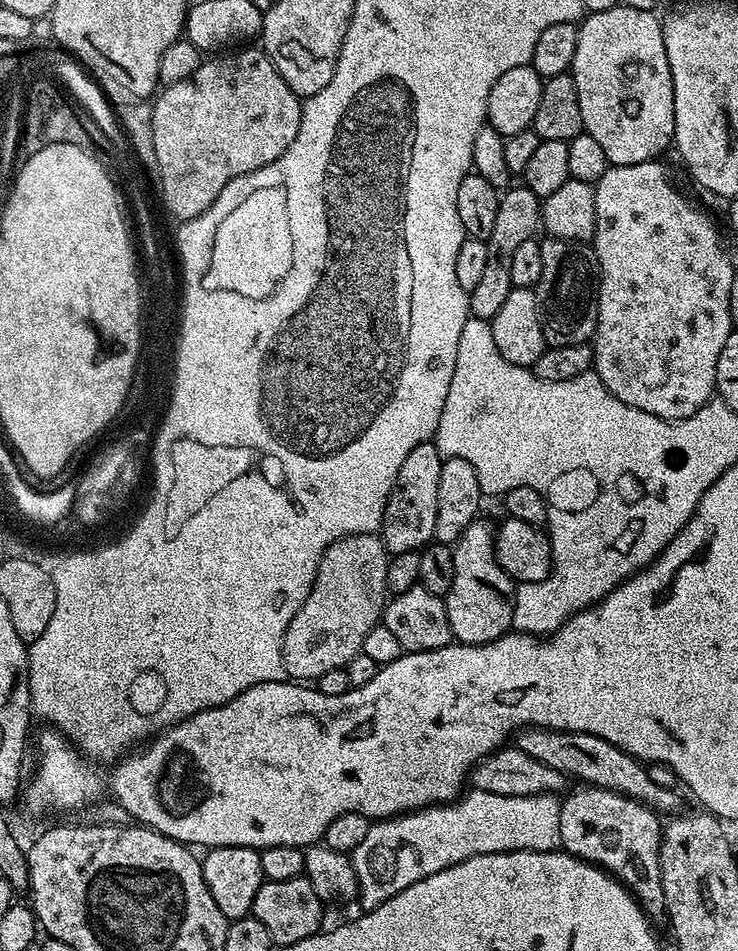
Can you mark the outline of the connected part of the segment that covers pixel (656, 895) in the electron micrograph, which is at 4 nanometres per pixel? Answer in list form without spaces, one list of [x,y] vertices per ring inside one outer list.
[[[580,786],[577,792],[572,792],[568,797],[560,800],[560,848],[584,860],[588,864],[595,864],[598,868],[616,877],[620,883],[625,884],[640,902],[650,918],[663,917],[664,895],[662,894],[662,870],[660,869],[660,834],[662,820],[657,813],[652,812],[642,802],[634,798],[626,798],[617,792],[605,788]]]

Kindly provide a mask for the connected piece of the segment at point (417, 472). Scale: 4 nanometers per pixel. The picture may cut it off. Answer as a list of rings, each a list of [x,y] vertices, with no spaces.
[[[435,443],[419,444],[406,454],[402,467],[398,469],[398,478],[394,478],[394,486],[390,490],[390,498],[386,502],[384,521],[380,524],[379,535],[389,553],[414,552],[424,547],[434,537],[434,518],[438,514],[438,474],[442,474],[444,460]]]

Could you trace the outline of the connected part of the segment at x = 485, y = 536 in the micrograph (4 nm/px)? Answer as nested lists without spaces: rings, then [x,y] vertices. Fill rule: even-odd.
[[[484,518],[476,519],[462,530],[451,550],[454,554],[454,582],[444,597],[444,605],[453,637],[461,644],[494,642],[512,628],[516,584],[506,570],[502,570],[496,557],[493,525],[488,525]]]

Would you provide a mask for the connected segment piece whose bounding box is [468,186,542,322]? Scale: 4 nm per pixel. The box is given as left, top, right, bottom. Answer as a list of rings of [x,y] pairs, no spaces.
[[[523,186],[509,187],[501,195],[494,230],[490,230],[490,238],[487,241],[488,257],[482,279],[478,281],[478,286],[474,286],[474,290],[468,293],[468,310],[475,319],[492,321],[494,314],[498,314],[498,310],[502,307],[502,302],[506,302],[506,294],[510,294],[513,287],[510,278],[510,262],[514,259],[514,250],[518,250],[522,242],[531,240],[537,235],[536,228],[538,232],[542,224],[541,207],[541,197],[535,196],[529,188]]]

